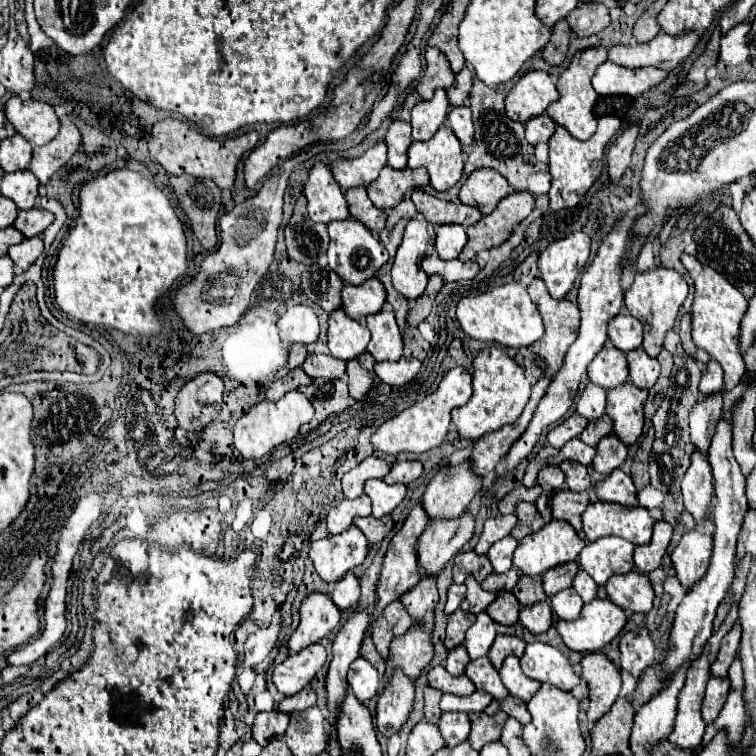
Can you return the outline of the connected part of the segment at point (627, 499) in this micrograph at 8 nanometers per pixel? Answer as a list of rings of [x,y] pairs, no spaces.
[[[613,470],[603,482],[597,484],[597,496],[603,502],[617,502],[623,506],[639,506],[637,502],[637,488],[629,474],[623,470]]]

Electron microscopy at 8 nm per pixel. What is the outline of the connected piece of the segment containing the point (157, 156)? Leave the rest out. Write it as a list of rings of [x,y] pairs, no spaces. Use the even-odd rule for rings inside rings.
[[[165,118],[153,126],[153,134],[149,140],[149,152],[155,162],[159,162],[169,174],[191,174],[197,178],[215,180],[221,190],[229,190],[237,176],[239,160],[249,154],[259,142],[257,132],[247,132],[237,138],[217,140],[193,130],[187,122]]]

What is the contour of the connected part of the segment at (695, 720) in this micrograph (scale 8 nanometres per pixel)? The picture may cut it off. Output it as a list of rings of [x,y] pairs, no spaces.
[[[723,624],[721,630],[717,634],[713,634],[713,638],[705,644],[705,650],[701,654],[701,658],[697,662],[691,664],[691,668],[687,670],[687,680],[685,680],[685,686],[683,690],[679,692],[679,706],[677,706],[677,718],[675,718],[675,728],[669,736],[669,742],[679,748],[679,750],[691,750],[691,752],[697,752],[701,750],[701,742],[703,742],[703,734],[705,734],[705,722],[701,718],[701,702],[703,702],[703,694],[705,694],[705,682],[709,678],[709,670],[711,670],[711,662],[717,658],[717,652],[719,652],[719,638],[721,634],[727,630],[727,626]]]

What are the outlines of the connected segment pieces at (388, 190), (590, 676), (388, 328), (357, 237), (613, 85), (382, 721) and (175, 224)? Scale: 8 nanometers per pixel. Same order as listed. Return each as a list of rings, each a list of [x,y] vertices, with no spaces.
[[[385,166],[379,174],[379,178],[375,182],[371,182],[371,186],[367,186],[369,198],[371,202],[381,208],[381,210],[391,210],[395,208],[407,190],[415,190],[415,188],[425,188],[429,186],[429,174],[423,168],[403,168],[403,170],[395,170]]]
[[[599,652],[585,654],[581,658],[581,672],[589,686],[589,708],[587,708],[587,720],[593,724],[597,722],[607,710],[613,706],[613,702],[619,696],[621,690],[621,674],[615,668],[615,664]]]
[[[383,310],[367,316],[367,328],[371,330],[371,342],[367,350],[377,362],[395,362],[403,356],[403,338],[393,312]]]
[[[347,218],[343,222],[331,222],[331,224],[327,224],[327,228],[329,228],[329,236],[331,236],[329,250],[327,250],[329,266],[331,266],[331,270],[335,270],[341,276],[341,280],[359,286],[359,284],[367,282],[367,278],[373,278],[377,274],[377,270],[387,262],[387,250],[383,248],[383,244],[379,240],[373,238],[373,234],[361,222]]]
[[[607,60],[601,64],[593,76],[593,88],[601,96],[611,96],[611,94],[623,94],[637,98],[643,92],[651,90],[659,82],[665,80],[665,72],[659,68],[623,68],[619,64],[613,64]]]
[[[395,672],[391,684],[383,690],[379,702],[377,702],[377,730],[391,738],[393,734],[399,734],[403,724],[409,720],[409,714],[413,710],[413,684],[403,672]]]
[[[127,168],[99,176],[81,188],[77,224],[69,232],[53,268],[55,300],[69,318],[115,328],[131,336],[157,336],[163,332],[163,322],[157,316],[155,302],[183,274],[187,274],[187,240],[183,224],[161,188]]]

